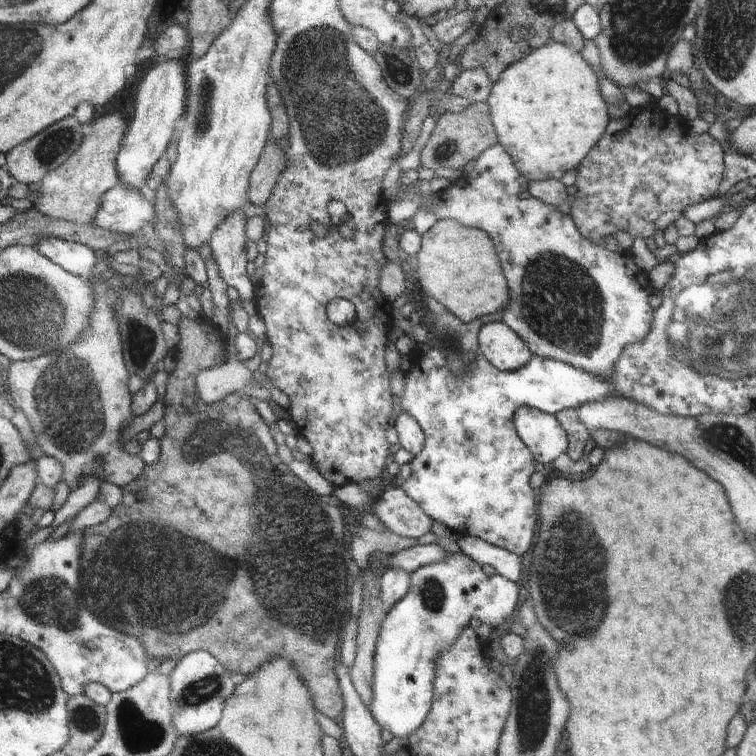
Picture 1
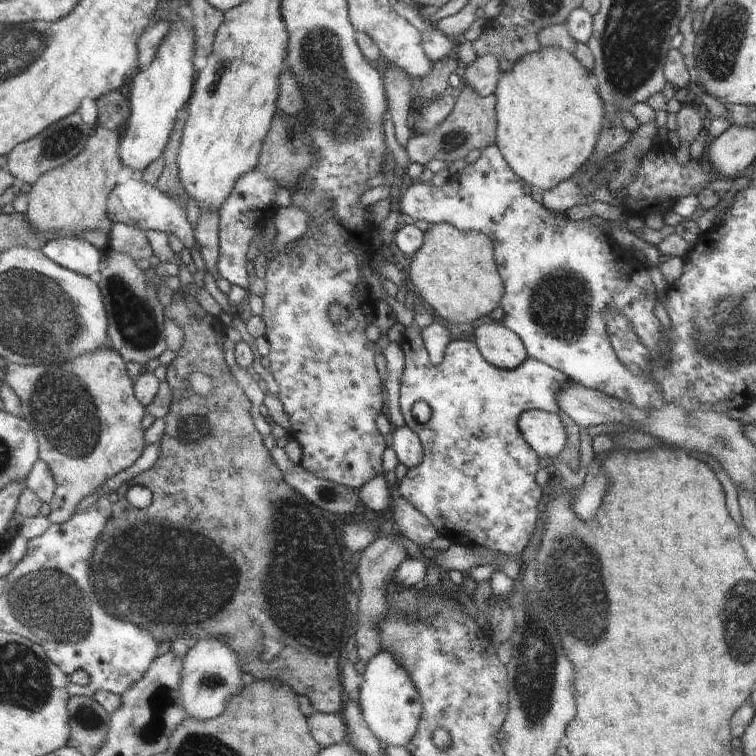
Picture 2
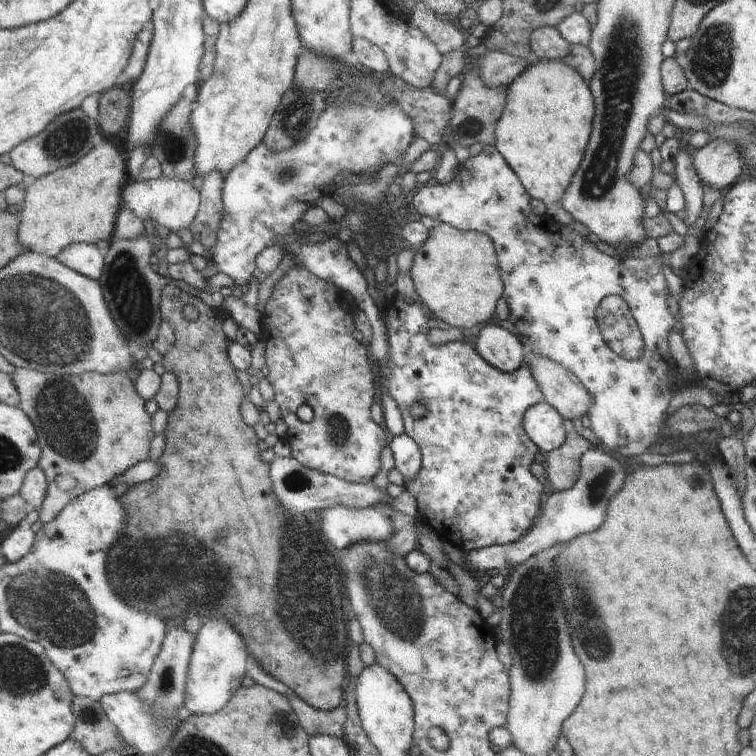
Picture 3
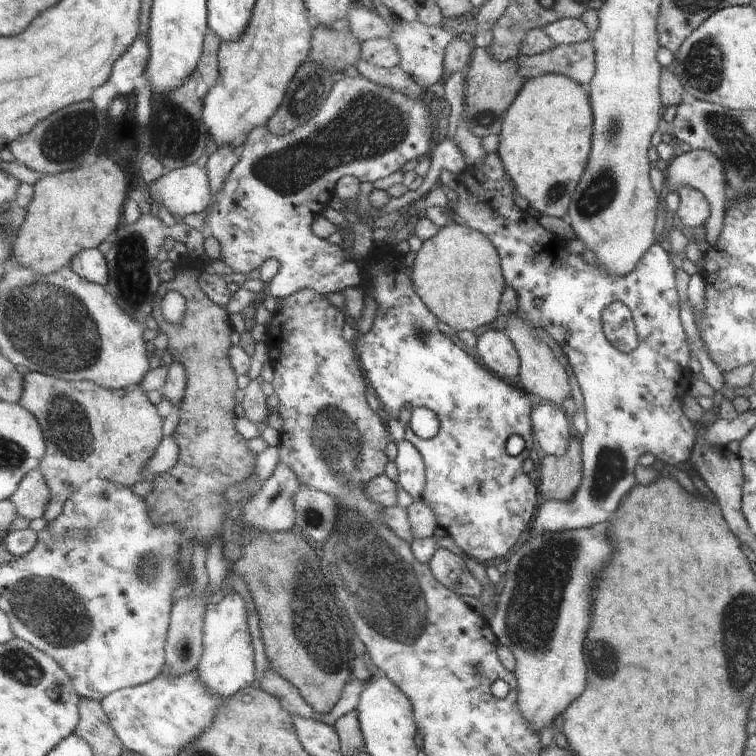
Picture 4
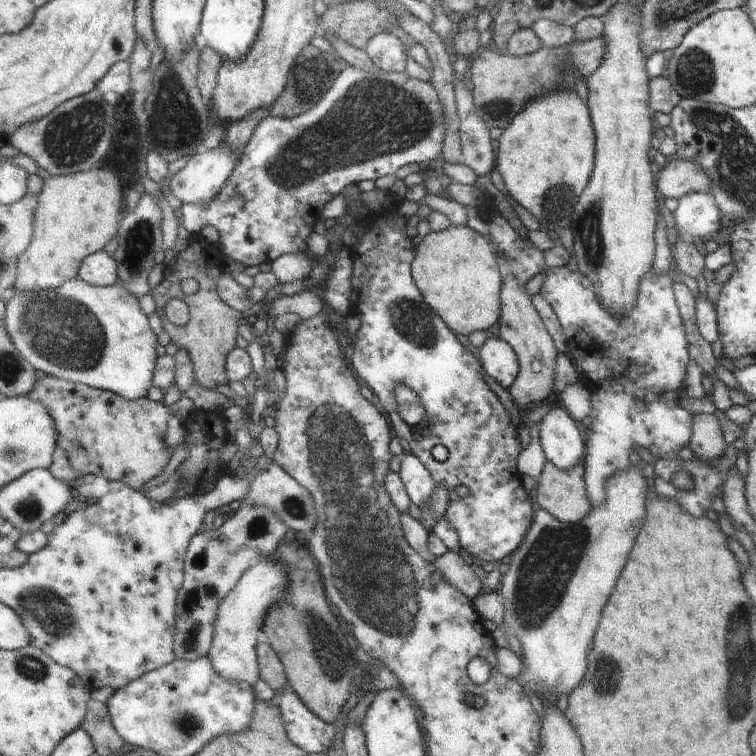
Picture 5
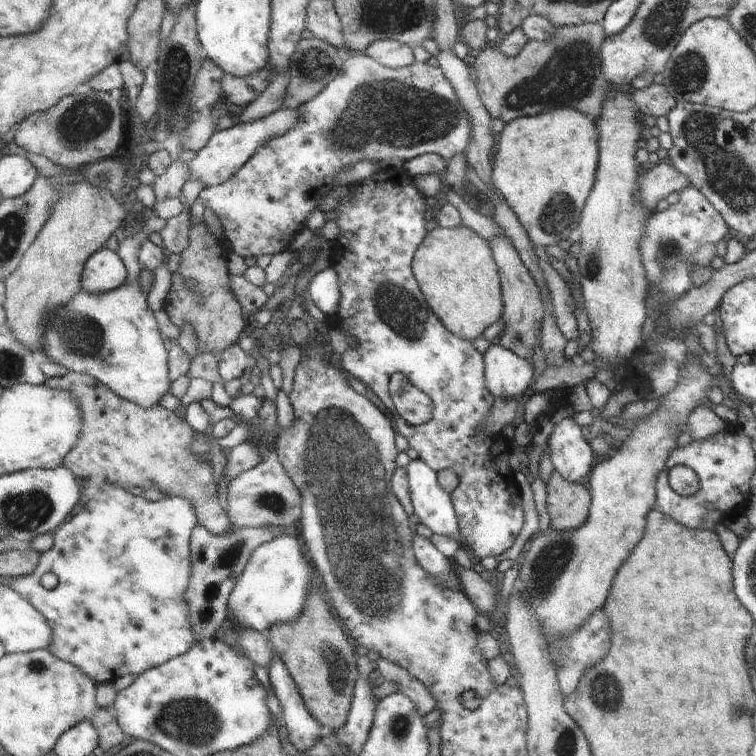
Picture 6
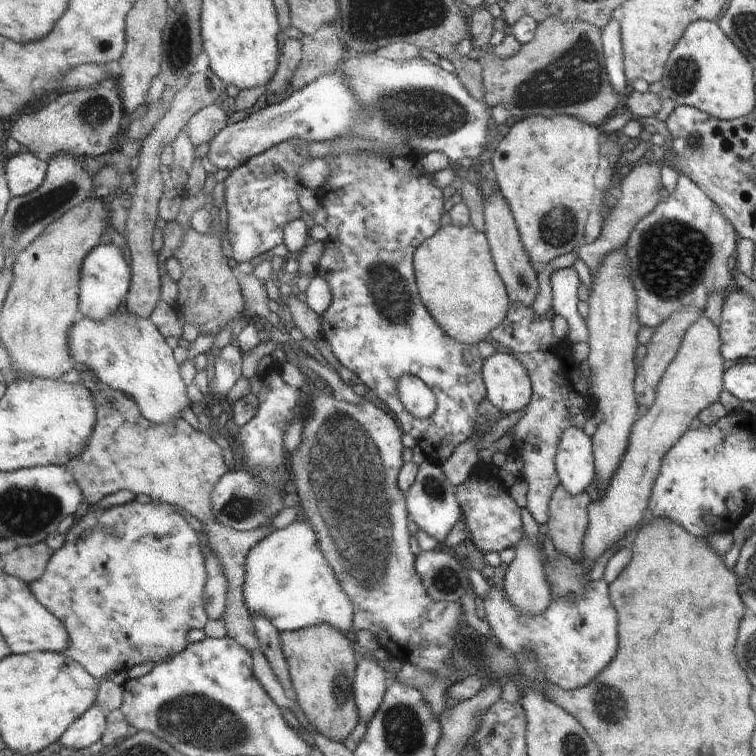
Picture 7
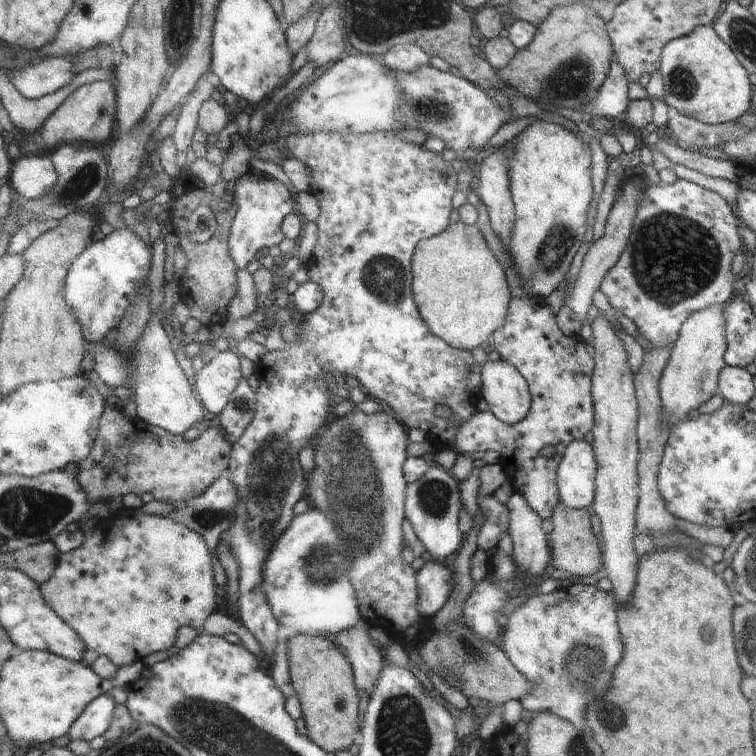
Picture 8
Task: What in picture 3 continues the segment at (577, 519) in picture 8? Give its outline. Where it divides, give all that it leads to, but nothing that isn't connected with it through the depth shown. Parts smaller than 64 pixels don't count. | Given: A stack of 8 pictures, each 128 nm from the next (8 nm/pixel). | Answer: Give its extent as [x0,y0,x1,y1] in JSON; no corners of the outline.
[546,419,590,493]

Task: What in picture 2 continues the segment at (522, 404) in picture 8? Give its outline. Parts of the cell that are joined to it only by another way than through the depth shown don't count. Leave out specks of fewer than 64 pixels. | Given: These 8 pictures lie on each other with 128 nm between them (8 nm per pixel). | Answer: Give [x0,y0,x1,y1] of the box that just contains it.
[474,324,528,369]

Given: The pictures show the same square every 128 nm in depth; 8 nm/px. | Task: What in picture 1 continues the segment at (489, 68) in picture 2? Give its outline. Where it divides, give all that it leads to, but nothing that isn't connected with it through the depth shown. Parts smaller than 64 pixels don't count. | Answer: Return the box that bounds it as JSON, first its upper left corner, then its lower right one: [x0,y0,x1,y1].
[446,66,493,101]

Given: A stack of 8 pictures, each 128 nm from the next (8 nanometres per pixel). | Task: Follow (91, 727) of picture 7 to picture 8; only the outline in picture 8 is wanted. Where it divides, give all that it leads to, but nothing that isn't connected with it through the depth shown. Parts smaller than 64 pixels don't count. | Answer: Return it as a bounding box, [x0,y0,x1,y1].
[69,693,118,742]

